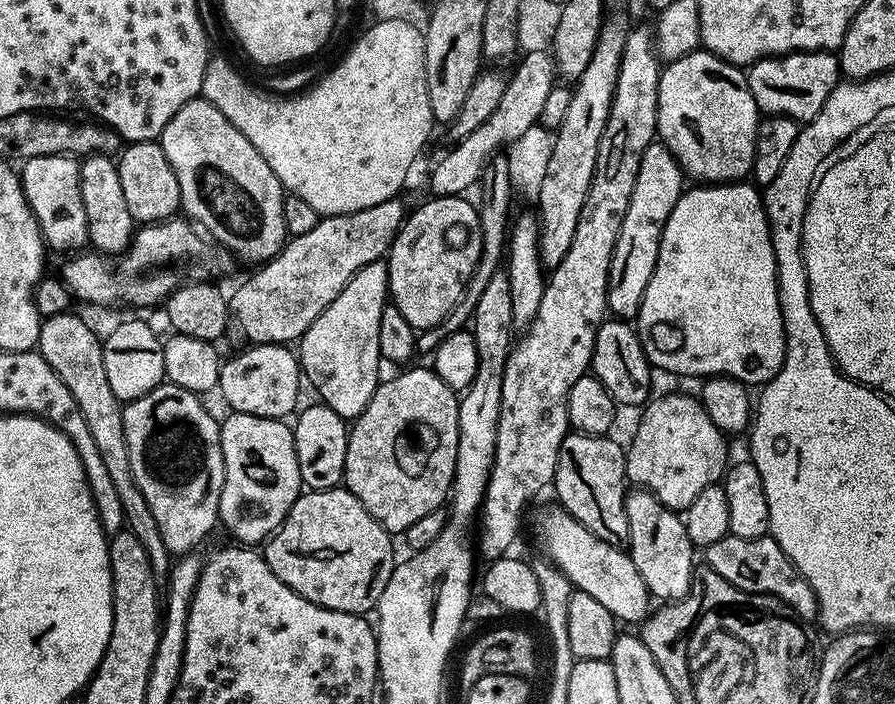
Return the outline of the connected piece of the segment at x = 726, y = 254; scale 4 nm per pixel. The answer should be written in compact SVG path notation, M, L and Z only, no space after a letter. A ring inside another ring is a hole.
M733 182L731 184L710 184L689 187L678 198L674 210L670 210L670 218L664 227L664 241L668 243L668 252L674 256L690 256L692 268L700 268L700 300L676 300L676 308L672 312L670 322L660 322L660 326L641 326L638 329L640 341L645 352L648 353L648 362L653 369L665 368L676 376L700 376L699 378L731 378L743 380L745 385L763 386L780 371L784 364L784 313L780 302L781 285L778 283L778 269L776 255L772 245L772 230L768 227L768 212L764 209L764 197L761 189L752 182Z

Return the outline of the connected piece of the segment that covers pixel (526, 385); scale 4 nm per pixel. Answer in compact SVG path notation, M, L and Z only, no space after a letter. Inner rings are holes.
M640 24L629 31L626 38L626 50L622 50L622 62L618 70L618 82L616 83L616 93L612 99L612 109L608 115L606 122L606 130L602 134L602 142L598 150L598 158L596 159L596 173L592 175L590 182L590 190L586 194L586 202L582 206L582 214L578 214L578 230L574 230L574 242L570 242L570 250L566 250L566 258L562 258L562 262L558 262L558 266L551 269L550 275L547 277L544 285L544 293L542 294L542 302L538 306L538 314L534 314L534 322L528 327L527 332L523 333L513 343L512 352L508 356L506 362L506 370L502 378L502 410L498 418L498 438L496 439L496 457L492 463L490 470L490 478L488 479L488 489L484 495L484 504L480 508L478 517L478 552L485 556L485 561L491 562L499 560L502 556L509 555L512 543L516 540L516 535L520 532L520 523L524 520L524 511L528 508L528 503L543 490L544 487L551 485L556 479L556 463L558 462L558 454L562 450L562 442L568 437L570 425L568 422L568 399L570 398L570 386L574 386L574 382L578 382L578 378L582 378L590 368L592 363L592 355L594 354L594 338L598 334L600 325L606 319L608 312L608 271L610 270L610 262L614 254L614 246L618 242L618 230L622 230L622 218L626 218L626 206L630 206L630 194L634 194L634 178L638 178L638 162L642 162L642 154L646 150L646 146L650 146L657 139L656 135L656 119L658 118L658 82L660 81L660 73L662 71L662 60L657 53L657 43L654 39L654 32L651 27Z

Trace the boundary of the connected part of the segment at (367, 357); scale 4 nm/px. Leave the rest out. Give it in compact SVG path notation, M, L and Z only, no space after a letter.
M383 259L362 266L346 282L342 294L318 314L318 318L298 341L298 359L305 381L312 383L319 399L345 422L366 410L376 385L381 383L382 357L378 346L378 325L382 310L389 303L388 265Z

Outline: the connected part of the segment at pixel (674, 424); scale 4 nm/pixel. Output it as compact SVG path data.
M672 392L669 396L649 399L639 413L636 433L626 444L624 471L633 485L652 492L658 502L673 510L683 510L706 490L706 486L720 484L729 467L728 444L725 433L710 422L703 403L695 395L683 396Z

